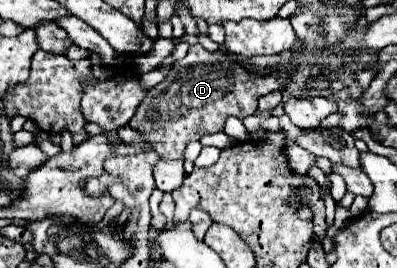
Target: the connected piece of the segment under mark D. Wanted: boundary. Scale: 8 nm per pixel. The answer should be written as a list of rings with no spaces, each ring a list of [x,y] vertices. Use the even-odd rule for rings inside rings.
[[[197,43],[191,45],[187,55],[173,65],[165,81],[161,81],[153,93],[145,97],[129,125],[139,129],[163,159],[183,159],[183,151],[189,141],[199,141],[203,135],[221,131],[225,119],[231,115],[239,119],[253,115],[257,111],[257,99],[269,91],[281,91],[285,83],[287,77],[283,75],[251,75],[227,53],[209,53],[201,47],[201,43]]]

